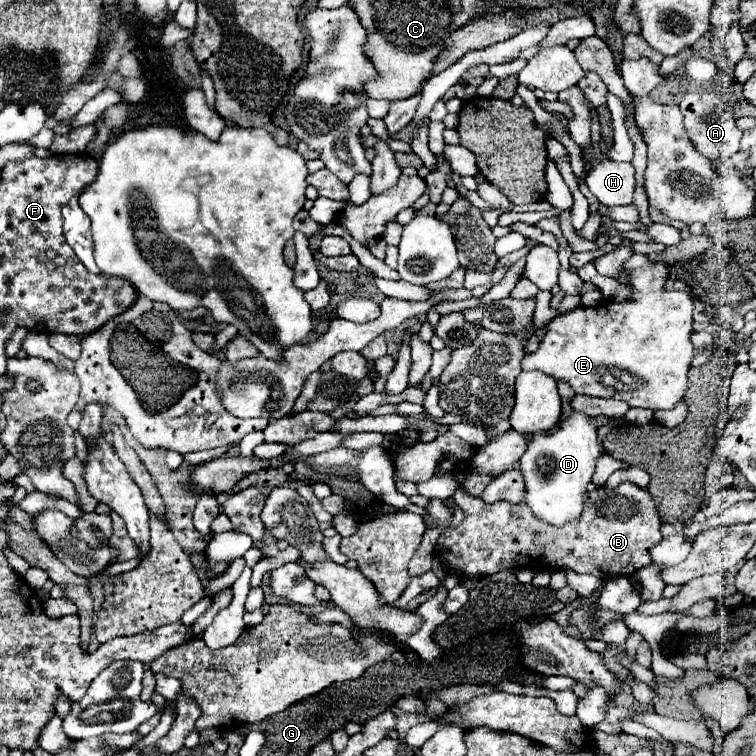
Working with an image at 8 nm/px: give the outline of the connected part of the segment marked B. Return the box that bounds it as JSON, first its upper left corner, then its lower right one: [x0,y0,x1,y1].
[438,484,662,580]

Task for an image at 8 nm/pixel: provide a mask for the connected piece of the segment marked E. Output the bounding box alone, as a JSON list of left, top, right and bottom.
[522,254,694,410]

